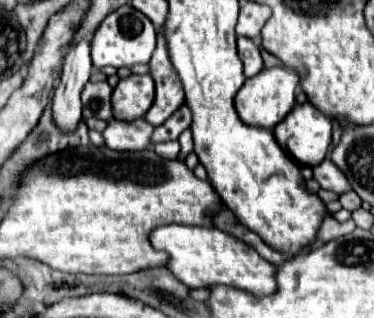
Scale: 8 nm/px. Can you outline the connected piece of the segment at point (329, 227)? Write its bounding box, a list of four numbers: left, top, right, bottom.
[318,215,356,243]

